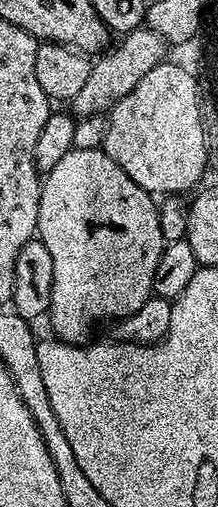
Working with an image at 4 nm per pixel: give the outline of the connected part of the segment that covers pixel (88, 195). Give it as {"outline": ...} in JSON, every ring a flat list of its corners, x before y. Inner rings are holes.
{"outline":[[71,148,67,155,63,155,63,159,59,159,59,163,55,163,55,167,51,167,49,173,44,174,41,183,36,236,43,243,43,247,47,247,47,255,51,255,53,282,51,283,47,322,49,321,50,327,53,328,52,336,56,340,66,341,68,345,80,345,88,342,90,340,89,332,100,321,112,323,122,317,131,315,135,311,139,311,139,307,143,307,143,303,147,303,149,297,154,296,153,280,155,279,155,267,159,267,159,255,163,255,167,244,162,231,160,231,158,202,143,187,139,187,139,183,135,183,135,179,131,179,131,175,127,175,127,171,123,171,123,167,119,167,119,163,112,161,105,154,104,148]]}

